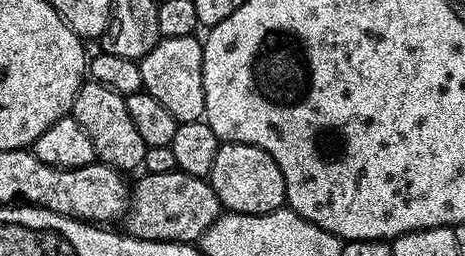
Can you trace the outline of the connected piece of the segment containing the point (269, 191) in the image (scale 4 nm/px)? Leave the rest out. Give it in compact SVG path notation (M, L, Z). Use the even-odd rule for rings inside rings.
M222 142L208 175L210 187L231 214L267 214L286 206L286 181L264 148L239 142Z

